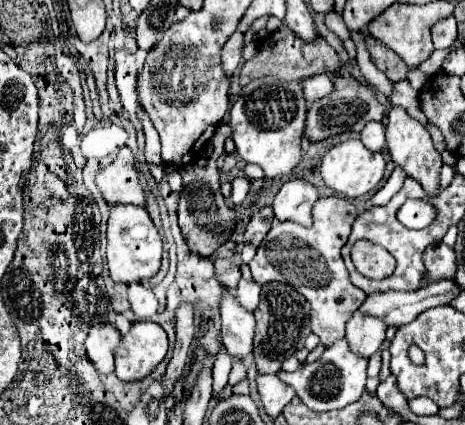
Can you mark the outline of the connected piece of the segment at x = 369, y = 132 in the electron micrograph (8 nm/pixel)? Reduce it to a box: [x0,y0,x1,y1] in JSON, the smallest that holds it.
[362,121,384,151]

